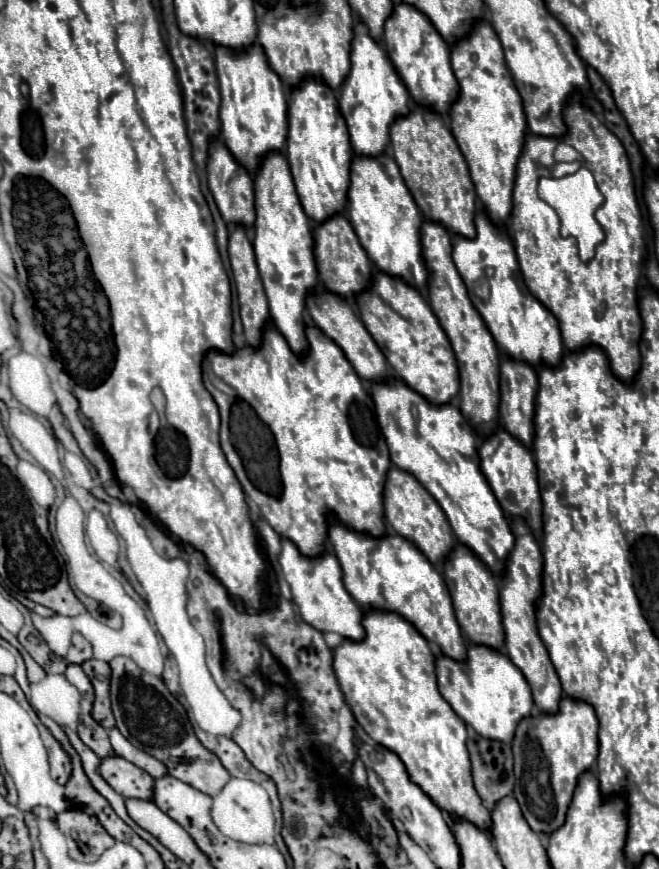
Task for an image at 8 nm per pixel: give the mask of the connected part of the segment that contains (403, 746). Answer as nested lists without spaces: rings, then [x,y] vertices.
[[[369,611],[363,619],[363,627],[367,631],[367,637],[361,643],[345,639],[345,643],[333,651],[335,675],[357,723],[373,741],[381,743],[403,761],[409,779],[419,785],[441,811],[445,811],[453,819],[469,821],[479,829],[491,833],[491,811],[485,807],[473,785],[471,757],[467,751],[467,727],[439,693],[435,655],[429,643],[409,621],[395,613]]]

